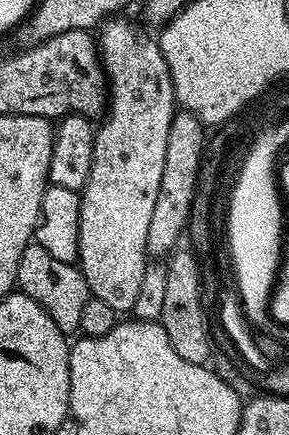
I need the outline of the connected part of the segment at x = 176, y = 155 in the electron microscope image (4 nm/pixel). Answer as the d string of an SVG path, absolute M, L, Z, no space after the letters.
M177 111L170 126L170 138L166 142L166 166L162 166L162 186L158 202L154 202L154 214L150 214L150 234L146 234L149 257L167 257L179 245L176 243L179 242L180 235L185 235L188 217L192 215L192 203L196 197L204 153L204 125L192 113Z

